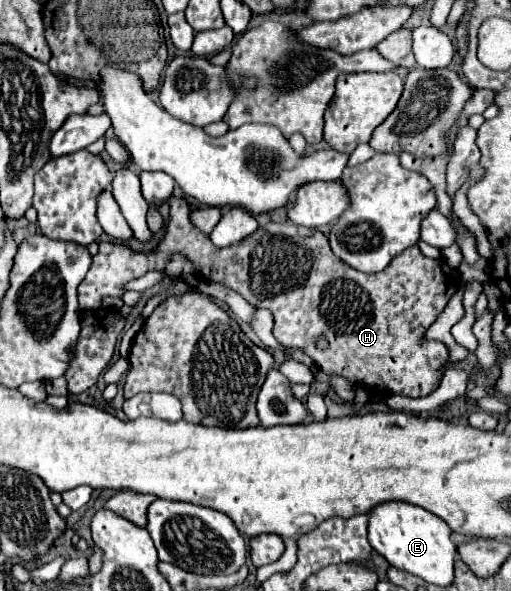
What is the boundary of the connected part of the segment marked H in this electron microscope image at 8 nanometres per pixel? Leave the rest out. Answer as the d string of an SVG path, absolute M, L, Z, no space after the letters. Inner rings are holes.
M171 201L167 231L159 241L153 253L133 251L131 247L117 243L113 239L99 243L99 253L93 257L93 263L79 285L79 307L81 309L101 309L103 297L121 299L125 293L125 285L133 279L139 279L151 269L165 269L175 253L185 255L197 269L199 281L221 283L239 295L243 295L251 305L265 307L273 313L275 325L273 335L285 347L295 347L307 353L315 365L331 375L343 375L351 383L365 381L369 387L383 393L397 393L407 397L423 397L437 389L441 381L441 367L447 363L447 345L443 341L425 341L425 331L433 325L433 321L443 313L451 295L459 289L459 271L449 267L443 259L427 259L417 245L405 249L405 253L397 255L383 271L379 273L363 273L357 271L339 257L333 257L329 249L327 237L319 229L309 229L293 223L269 223L259 227L253 235L245 237L241 243L229 247L215 247L207 235L199 229L193 229L189 221L189 207L185 201ZM319 333L329 337L329 347L325 351L317 349L315 341Z

